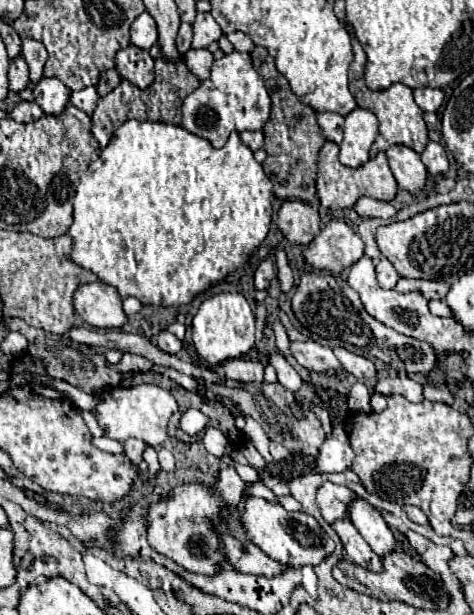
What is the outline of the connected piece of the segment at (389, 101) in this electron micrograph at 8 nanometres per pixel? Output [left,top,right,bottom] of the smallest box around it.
[349,36,429,156]

